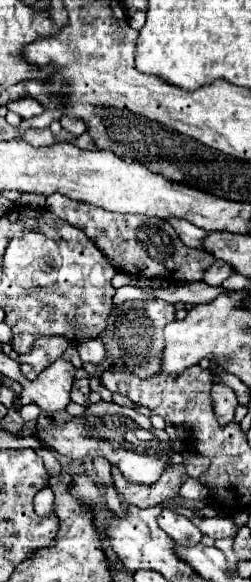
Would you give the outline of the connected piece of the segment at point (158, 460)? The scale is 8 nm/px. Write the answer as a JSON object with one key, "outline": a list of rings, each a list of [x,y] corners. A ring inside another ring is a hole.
{"outline":[[[114,402],[90,404],[84,416],[72,418],[66,424],[50,422],[48,428],[36,428],[30,436],[38,438],[58,454],[72,458],[74,462],[94,460],[96,456],[102,456],[110,466],[118,466],[128,482],[144,486],[156,484],[160,480],[164,470],[170,468],[170,456],[174,454],[170,436],[164,430],[156,430],[150,424],[150,418]]]}

